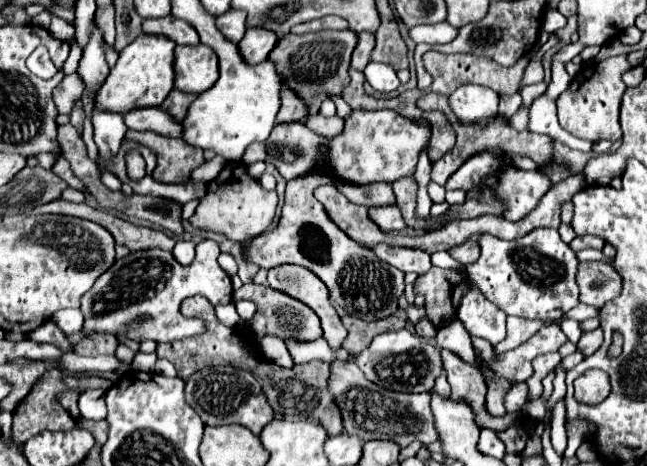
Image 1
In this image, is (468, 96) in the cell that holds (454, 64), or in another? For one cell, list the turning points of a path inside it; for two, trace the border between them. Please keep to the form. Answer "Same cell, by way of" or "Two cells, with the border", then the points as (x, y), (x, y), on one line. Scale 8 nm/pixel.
Two cells, with the border (449, 96), (451, 96), (458, 88), (470, 84), (489, 87), (489, 89), (493, 89), (493, 91), (495, 91), (495, 93), (498, 93), (500, 96)

